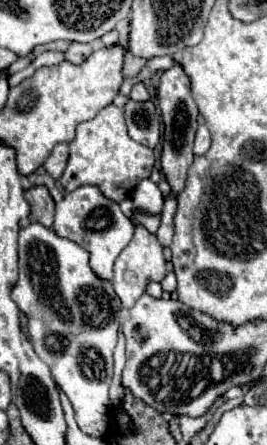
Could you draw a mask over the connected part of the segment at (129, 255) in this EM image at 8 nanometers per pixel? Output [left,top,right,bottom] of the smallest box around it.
[112,225,166,309]

